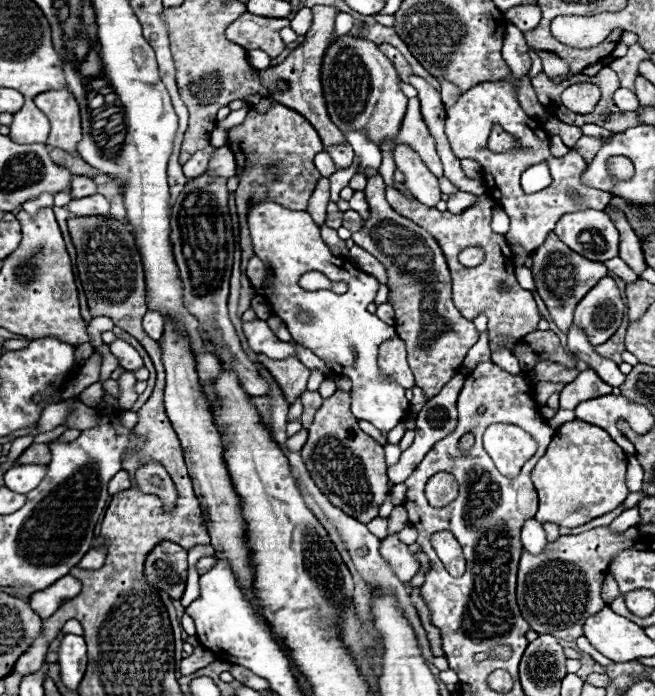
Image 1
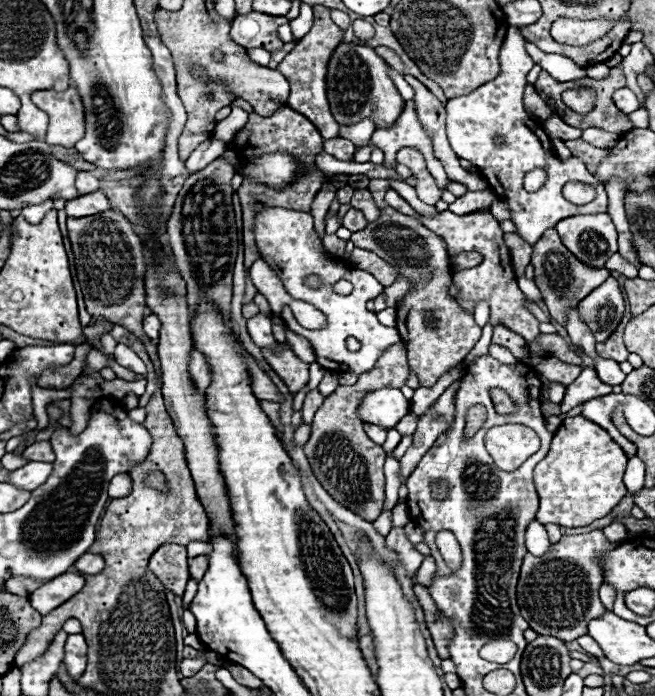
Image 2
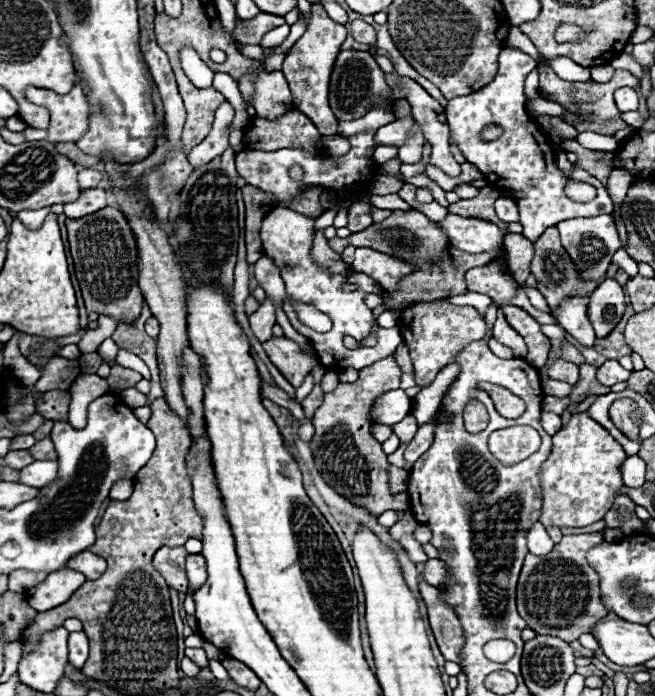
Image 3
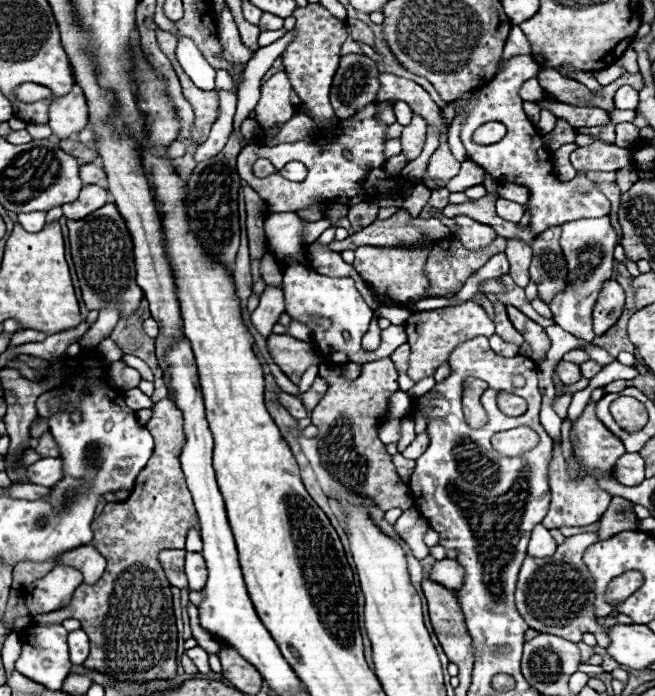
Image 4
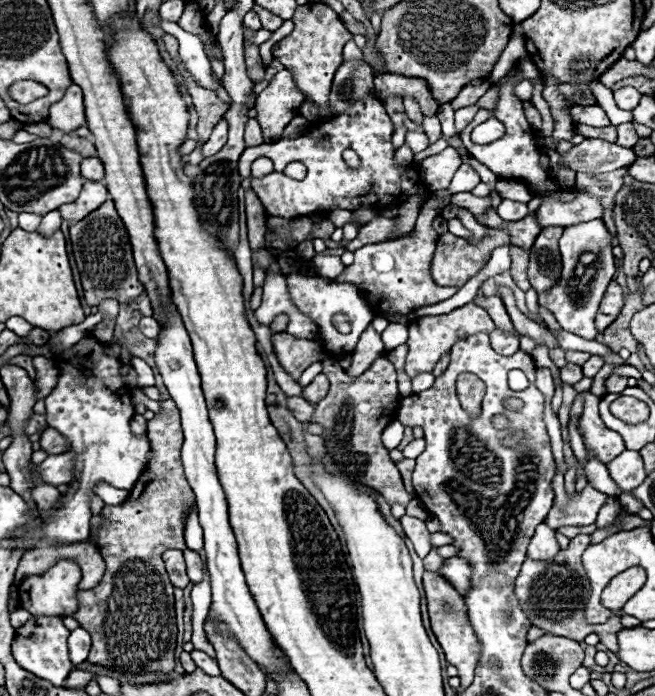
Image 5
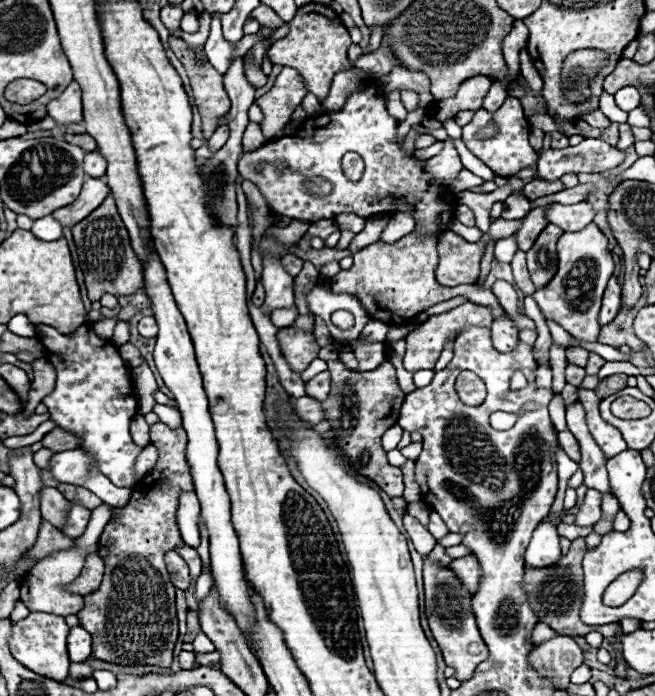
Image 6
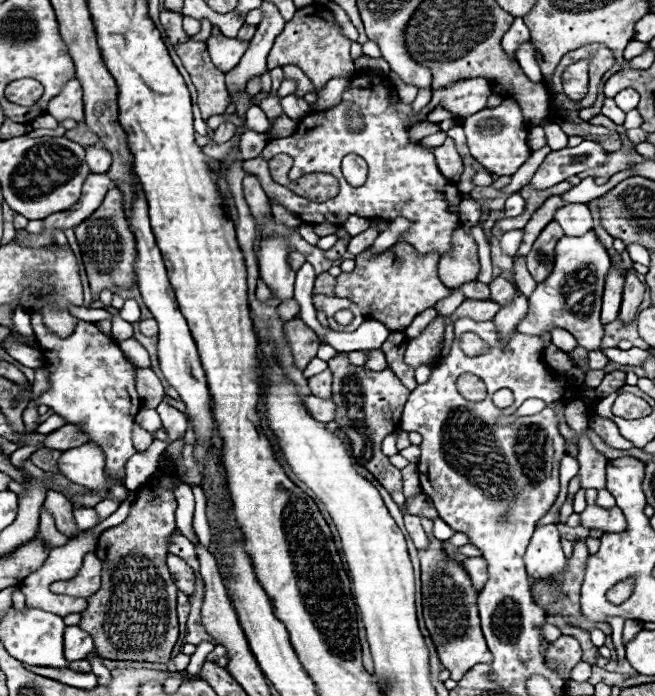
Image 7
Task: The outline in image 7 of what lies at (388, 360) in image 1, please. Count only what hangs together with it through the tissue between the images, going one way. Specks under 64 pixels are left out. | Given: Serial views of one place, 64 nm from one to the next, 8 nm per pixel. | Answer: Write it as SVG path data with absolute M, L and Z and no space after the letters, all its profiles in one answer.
M342 352L332 360L328 360L328 368L334 374L332 382L332 402L336 404L334 422L338 422L340 432L348 436L356 464L364 466L390 494L402 490L402 474L382 454L380 444L388 432L394 432L398 428L404 400L408 400L408 390L400 384L400 380L394 376L390 368L380 372L364 370L352 366L346 354Z

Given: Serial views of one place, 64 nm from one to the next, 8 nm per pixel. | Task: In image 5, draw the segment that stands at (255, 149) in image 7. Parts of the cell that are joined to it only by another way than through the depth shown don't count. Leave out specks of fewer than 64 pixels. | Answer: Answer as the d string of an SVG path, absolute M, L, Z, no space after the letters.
M250 118L246 122L246 130L244 130L244 140L246 140L246 146L258 146L264 142L262 138L262 130L258 126L258 122L254 118Z

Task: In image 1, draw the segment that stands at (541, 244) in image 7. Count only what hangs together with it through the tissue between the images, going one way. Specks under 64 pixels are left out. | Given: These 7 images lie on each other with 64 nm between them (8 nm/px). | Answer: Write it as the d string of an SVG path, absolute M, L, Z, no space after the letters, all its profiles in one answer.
M550 232L546 242L540 248L536 248L536 252L532 252L532 260L534 260L532 272L534 272L536 292L548 306L548 312L550 312L552 320L558 324L558 328L564 334L568 334L568 330L572 326L572 314L574 314L576 304L598 284L600 278L604 278L608 274L608 270L602 262L592 262L592 260L572 252L566 244L562 244L558 240L558 236L554 232Z

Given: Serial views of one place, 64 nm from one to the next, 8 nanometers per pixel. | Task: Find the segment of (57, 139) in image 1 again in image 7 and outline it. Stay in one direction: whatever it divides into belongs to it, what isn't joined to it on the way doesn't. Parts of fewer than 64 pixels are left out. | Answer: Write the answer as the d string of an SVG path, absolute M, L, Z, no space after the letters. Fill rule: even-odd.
M32 78L14 80L6 88L6 98L20 106L32 106L40 96L42 96L42 84ZM72 78L64 90L54 96L48 104L48 114L52 114L58 122L64 122L68 118L82 122L84 120L84 104L82 104L82 88L76 78Z

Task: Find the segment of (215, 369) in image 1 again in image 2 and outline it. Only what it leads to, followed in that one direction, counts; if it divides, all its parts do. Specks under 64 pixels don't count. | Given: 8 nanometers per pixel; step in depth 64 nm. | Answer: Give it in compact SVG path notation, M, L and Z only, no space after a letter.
M198 350L192 352L192 378L196 380L196 388L200 388L200 392L204 392L210 382L212 382L212 368L208 364L208 358L204 354L200 354Z

